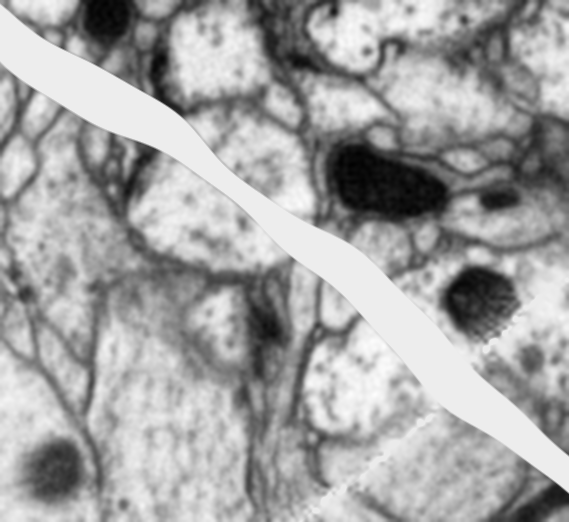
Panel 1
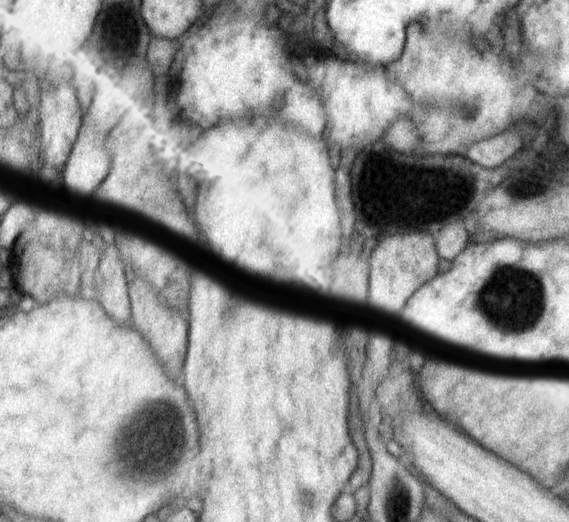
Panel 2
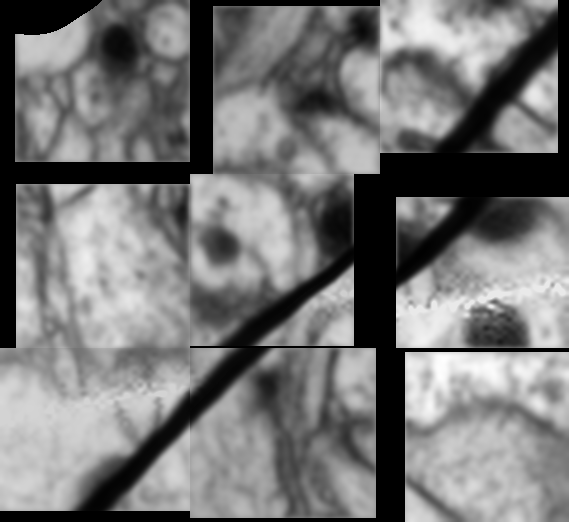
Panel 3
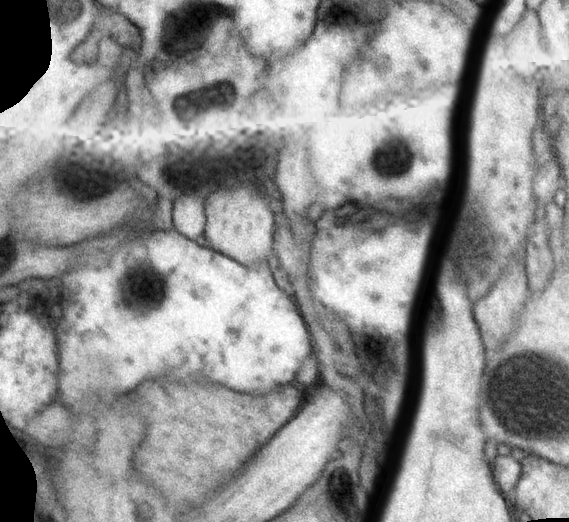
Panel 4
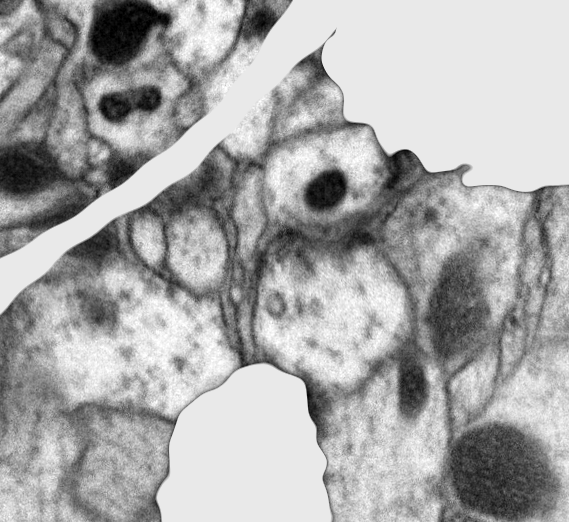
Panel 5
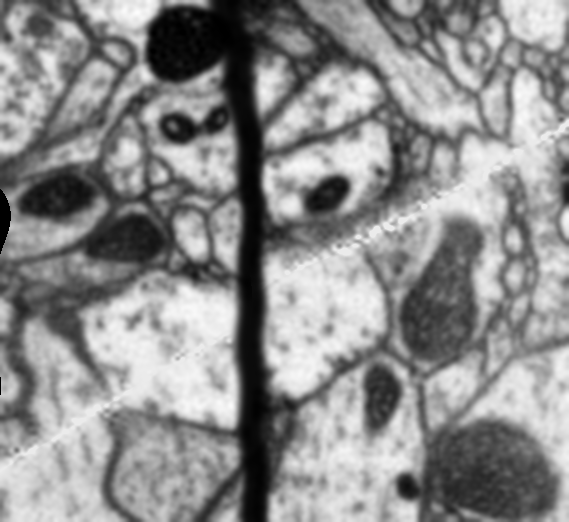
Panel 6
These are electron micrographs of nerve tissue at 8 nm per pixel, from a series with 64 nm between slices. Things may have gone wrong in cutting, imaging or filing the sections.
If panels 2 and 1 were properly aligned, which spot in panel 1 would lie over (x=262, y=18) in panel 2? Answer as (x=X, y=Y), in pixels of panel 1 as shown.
(x=247, y=14)

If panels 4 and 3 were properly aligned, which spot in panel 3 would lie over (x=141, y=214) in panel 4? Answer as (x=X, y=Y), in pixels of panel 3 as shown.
(x=464, y=265)

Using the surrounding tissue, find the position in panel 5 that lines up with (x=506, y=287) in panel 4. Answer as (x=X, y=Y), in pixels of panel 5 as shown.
(x=481, y=359)

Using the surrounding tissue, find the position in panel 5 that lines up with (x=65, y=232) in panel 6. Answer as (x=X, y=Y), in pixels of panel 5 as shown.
(x=10, y=209)

